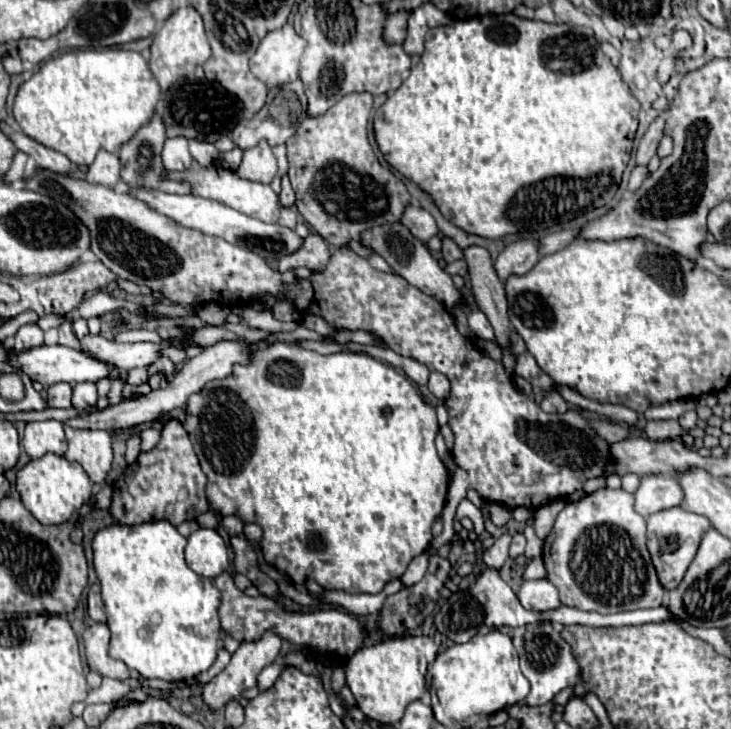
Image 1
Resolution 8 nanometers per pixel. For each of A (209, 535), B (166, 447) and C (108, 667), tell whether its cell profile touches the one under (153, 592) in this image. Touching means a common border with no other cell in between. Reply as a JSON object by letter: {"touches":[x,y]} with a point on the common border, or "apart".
{"A":{"touches":[189,566]},"B":{"touches":[146,522]},"C":{"touches":[108,649]}}

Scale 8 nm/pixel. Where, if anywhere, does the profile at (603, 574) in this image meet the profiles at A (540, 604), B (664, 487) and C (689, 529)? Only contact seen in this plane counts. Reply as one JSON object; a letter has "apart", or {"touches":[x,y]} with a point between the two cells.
{"A":{"touches":[555,588]},"B":{"touches":[635,509]},"C":{"touches":[650,557]}}

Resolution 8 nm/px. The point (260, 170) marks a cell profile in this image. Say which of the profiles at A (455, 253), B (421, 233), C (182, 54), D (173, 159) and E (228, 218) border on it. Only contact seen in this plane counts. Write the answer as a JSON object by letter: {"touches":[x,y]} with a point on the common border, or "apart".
{"A":"apart","B":"apart","C":"apart","D":"apart","E":"apart"}

